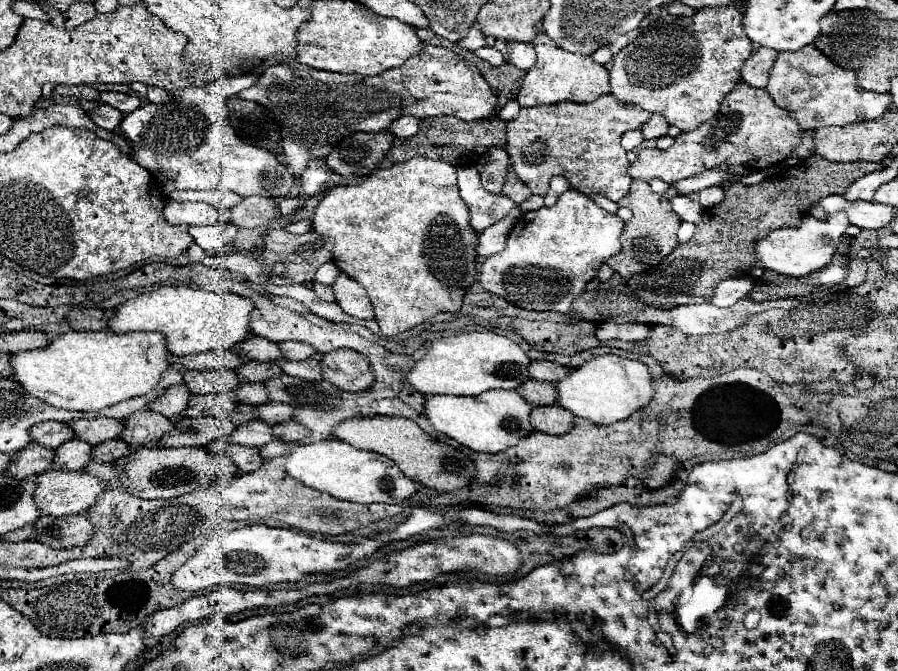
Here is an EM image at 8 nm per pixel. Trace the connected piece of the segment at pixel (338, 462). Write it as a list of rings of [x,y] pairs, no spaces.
[[[341,440],[299,444],[287,458],[285,470],[291,478],[349,502],[377,502],[377,454],[357,450]]]

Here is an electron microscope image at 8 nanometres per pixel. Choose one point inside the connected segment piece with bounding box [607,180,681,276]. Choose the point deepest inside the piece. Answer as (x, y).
(649, 236)

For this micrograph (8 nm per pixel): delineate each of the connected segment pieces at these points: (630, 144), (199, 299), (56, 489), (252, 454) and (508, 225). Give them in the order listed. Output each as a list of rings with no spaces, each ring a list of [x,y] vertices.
[[[641,130],[625,132],[625,134],[623,134],[623,138],[621,138],[621,146],[623,146],[625,150],[635,150],[635,148],[639,148],[639,146],[641,146],[641,142],[643,142],[643,140],[645,140],[645,138],[643,138]]]
[[[159,286],[151,292],[121,304],[109,320],[113,332],[137,332],[153,330],[165,336],[165,346],[173,356],[207,352],[213,348],[233,348],[245,336],[249,336],[249,312],[253,302],[237,294],[213,294],[205,290],[193,290],[189,286]]]
[[[47,470],[37,476],[33,500],[43,514],[67,516],[85,512],[105,490],[105,484],[83,472]]]
[[[213,442],[207,446],[207,452],[217,454],[217,456],[229,456],[239,472],[253,472],[263,464],[257,448],[247,448],[247,446],[239,446],[239,444]]]
[[[515,210],[513,214],[509,214],[509,218],[489,226],[487,230],[483,230],[479,234],[479,244],[477,244],[477,256],[481,258],[489,258],[497,252],[501,252],[505,248],[505,242],[507,242],[507,236],[509,236],[509,230],[513,228],[515,220],[519,218],[521,210]]]

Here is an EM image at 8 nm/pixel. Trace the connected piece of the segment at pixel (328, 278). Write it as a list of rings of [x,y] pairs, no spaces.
[[[325,262],[325,264],[319,266],[319,270],[317,270],[317,274],[315,274],[315,280],[317,280],[317,282],[323,282],[323,284],[333,284],[337,276],[339,276],[337,266],[335,266],[333,262]]]

